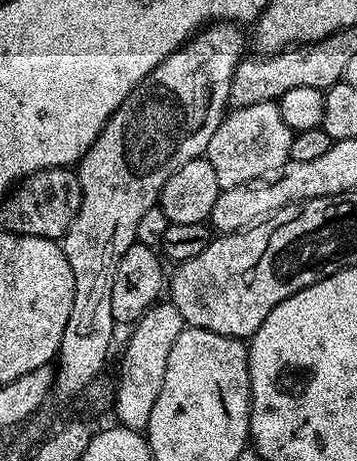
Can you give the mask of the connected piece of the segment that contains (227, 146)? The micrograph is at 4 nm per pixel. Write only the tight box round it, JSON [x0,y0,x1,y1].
[206,102,294,190]

